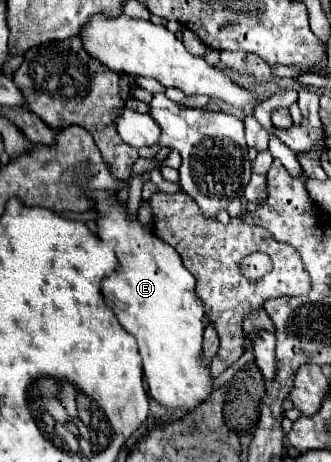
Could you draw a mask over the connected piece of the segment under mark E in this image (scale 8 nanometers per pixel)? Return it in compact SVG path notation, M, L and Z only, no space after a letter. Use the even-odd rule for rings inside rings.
M87 191L97 210L97 234L111 242L117 256L117 272L103 278L101 294L121 326L135 336L143 358L143 372L149 394L167 410L189 408L211 398L213 376L201 360L203 304L195 294L195 278L183 266L173 246L153 234L137 218L131 218L127 204L117 200L117 192Z

